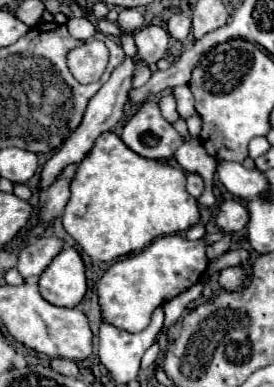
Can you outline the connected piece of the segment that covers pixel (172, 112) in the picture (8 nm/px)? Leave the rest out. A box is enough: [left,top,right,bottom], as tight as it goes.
[159,93,179,125]

